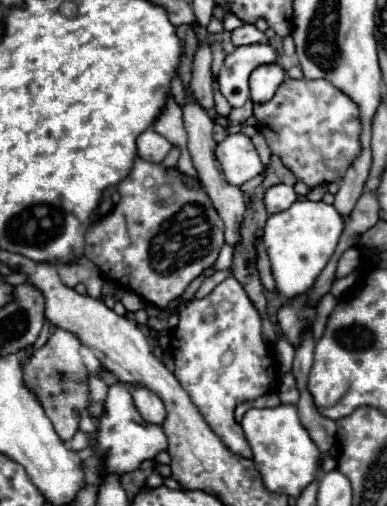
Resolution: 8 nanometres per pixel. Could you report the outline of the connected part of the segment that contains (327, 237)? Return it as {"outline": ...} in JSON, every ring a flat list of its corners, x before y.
{"outline":[[295,201,289,209,269,215,263,227,263,243,267,249,271,269,273,269,273,279,281,297,291,299,313,287,317,275,323,271,325,263,329,261,329,257,337,247,343,225,345,225,343,217,335,211,335,207,323,201,319,203]]}

